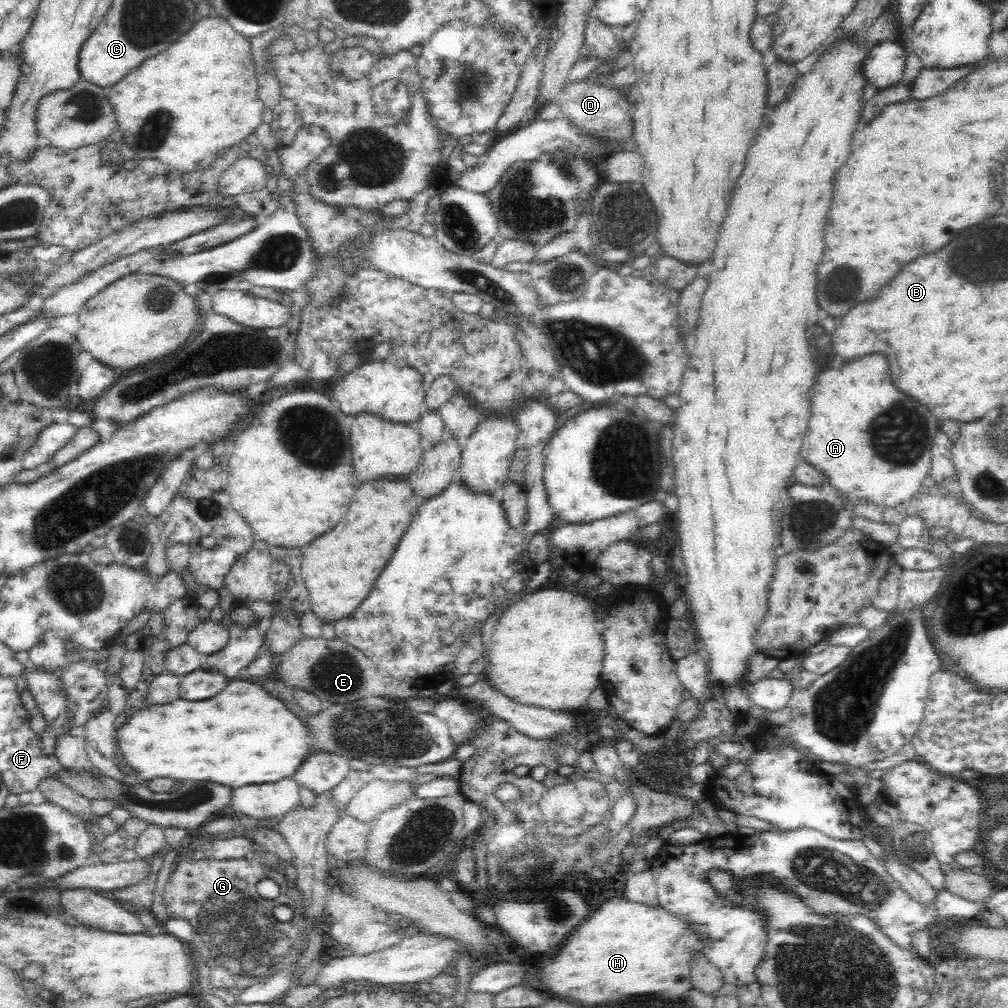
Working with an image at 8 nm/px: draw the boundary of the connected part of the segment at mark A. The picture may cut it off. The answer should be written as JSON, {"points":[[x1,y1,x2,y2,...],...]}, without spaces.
{"points":[[864,356,864,358,860,358,860,360,854,360,854,362,850,362,848,366,844,366,842,370,832,370,832,366,830,365,830,370,826,370,826,372,822,372,818,378,816,378,816,382,814,382,814,386,812,386,812,402,809,408,809,418,808,418,808,428,806,436,804,436,802,450,800,450,800,456,802,456,802,460,804,460,804,463,809,464,812,466,812,468,815,468,816,470,819,470,823,477,825,478,825,483,830,485,836,492,838,492,844,499,849,501,849,503,856,507,860,502,864,501,864,504,876,504,876,506,881,506,884,508,894,508,894,506,898,506,898,504,902,504,904,500,908,500,908,498,911,498,923,487,923,482,926,480,926,477,929,476,929,472,931,469,931,462,932,462,932,453,931,453,931,446,933,438,938,434,940,431,940,422,936,422,936,418,922,406,922,404,916,404,914,400,910,400,908,396,904,396,904,394,900,394,892,384,890,384,890,376,888,376,888,364,886,364,886,360,882,358,882,356]]}

